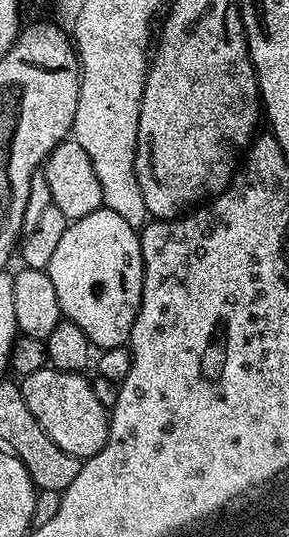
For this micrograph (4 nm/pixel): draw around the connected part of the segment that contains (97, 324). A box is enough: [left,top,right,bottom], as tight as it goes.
[48,208,145,351]

